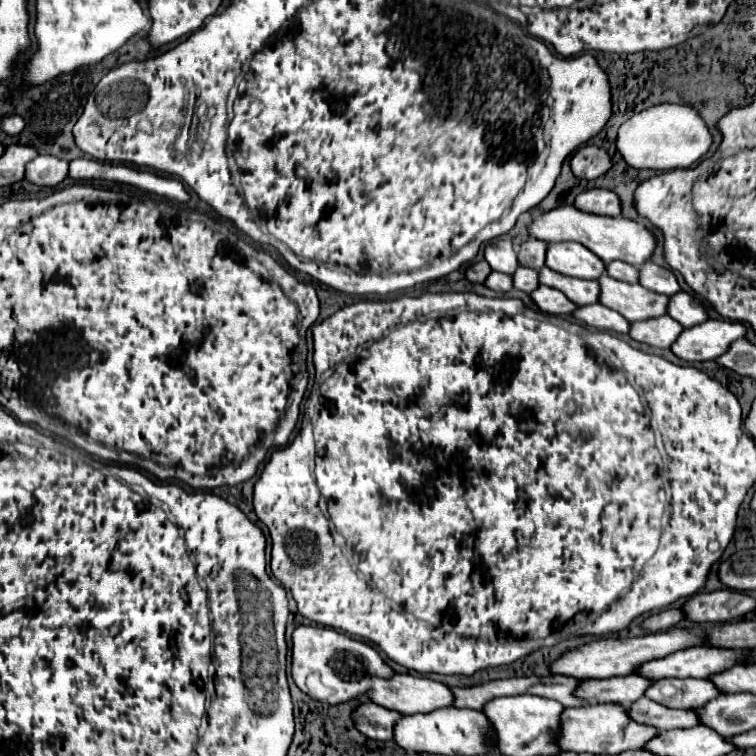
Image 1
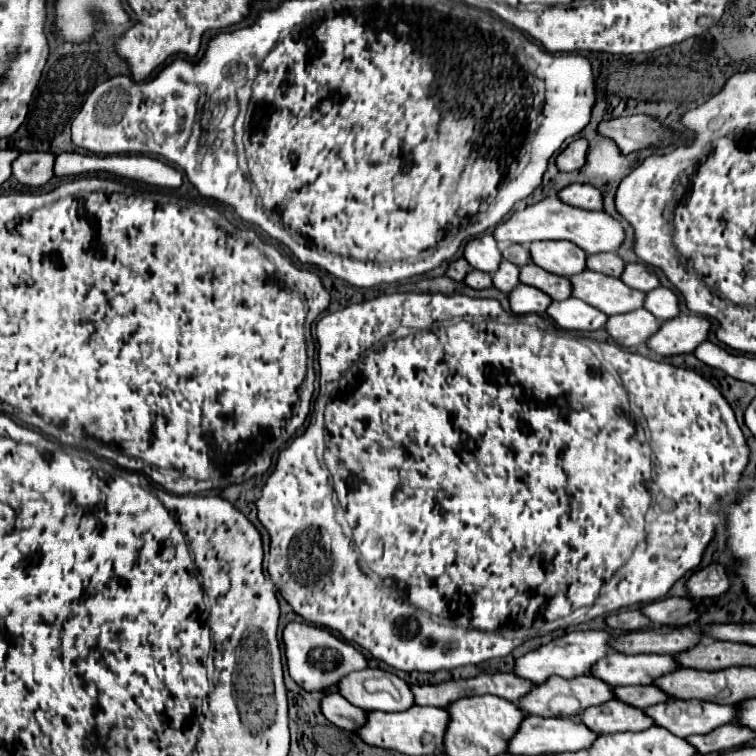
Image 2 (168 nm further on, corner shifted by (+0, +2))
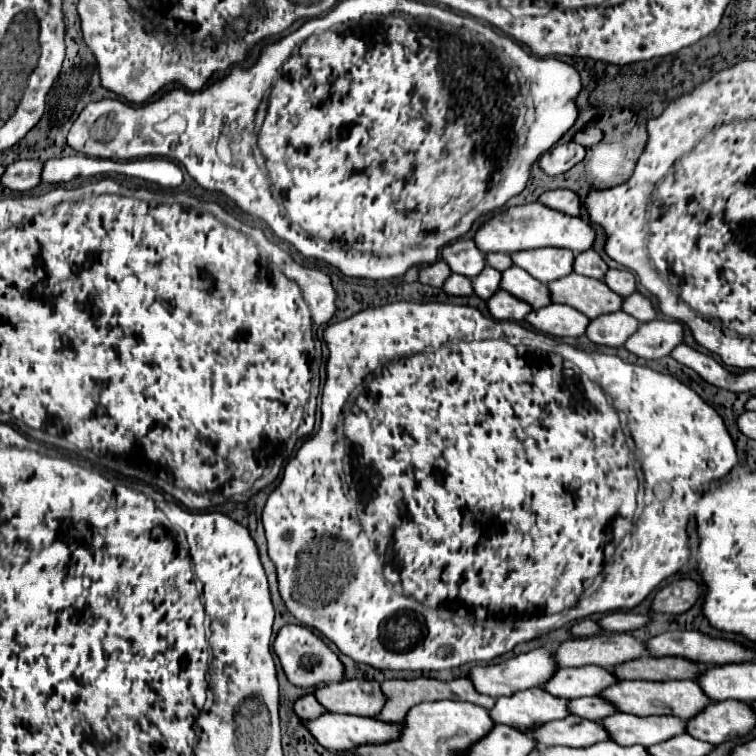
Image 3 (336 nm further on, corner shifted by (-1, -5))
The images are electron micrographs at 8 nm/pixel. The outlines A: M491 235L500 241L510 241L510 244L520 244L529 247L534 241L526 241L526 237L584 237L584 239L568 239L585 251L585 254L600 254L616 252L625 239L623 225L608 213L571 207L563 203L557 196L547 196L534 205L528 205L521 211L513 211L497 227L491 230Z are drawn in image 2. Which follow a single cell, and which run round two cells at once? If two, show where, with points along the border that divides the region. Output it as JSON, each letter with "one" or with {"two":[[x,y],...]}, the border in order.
{"A":"one"}

